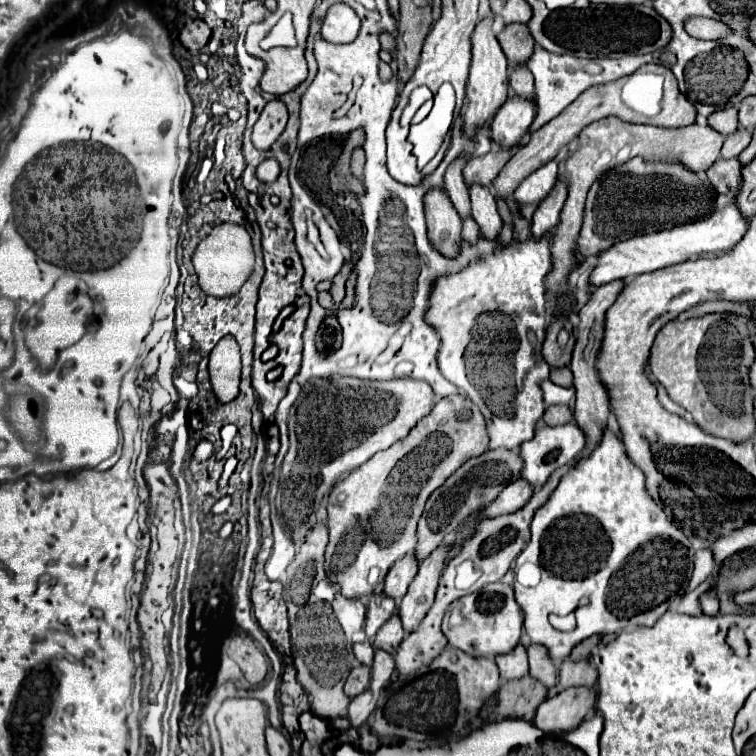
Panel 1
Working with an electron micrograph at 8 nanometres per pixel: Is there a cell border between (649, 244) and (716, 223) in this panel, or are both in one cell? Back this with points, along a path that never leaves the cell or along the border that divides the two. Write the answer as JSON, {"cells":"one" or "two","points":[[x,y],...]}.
{"cells":"one","points":[[685,239]]}

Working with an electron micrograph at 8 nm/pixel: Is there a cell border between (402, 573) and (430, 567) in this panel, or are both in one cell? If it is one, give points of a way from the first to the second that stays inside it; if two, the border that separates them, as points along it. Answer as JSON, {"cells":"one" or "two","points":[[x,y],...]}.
{"cells":"two","points":[[397,602],[399,602],[400,599],[403,599],[403,596],[405,596],[405,594],[407,593],[409,584],[417,575],[418,565]]}

